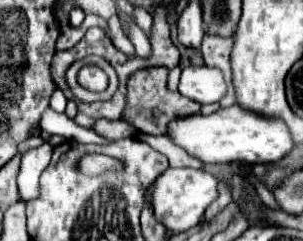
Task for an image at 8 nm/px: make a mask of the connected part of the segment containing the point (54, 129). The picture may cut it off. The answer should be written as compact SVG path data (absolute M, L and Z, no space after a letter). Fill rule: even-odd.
M46 109L46 113L42 115L40 129L50 135L62 135L66 139L74 139L78 143L96 143L96 145L110 143L106 137L94 133L94 129L84 129L76 125L72 119L68 119L64 113L54 113L52 109Z

